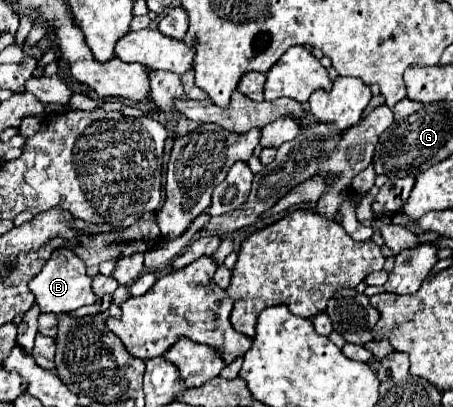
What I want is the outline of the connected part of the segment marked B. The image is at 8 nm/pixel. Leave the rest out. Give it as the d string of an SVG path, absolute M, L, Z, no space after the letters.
M60 249L60 253L66 255L64 265L56 265L54 259L48 259L42 271L28 283L30 291L36 295L36 305L42 313L70 313L96 301L96 295L92 291L92 277L86 275L84 261L72 249Z

